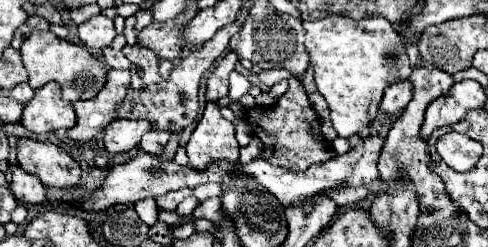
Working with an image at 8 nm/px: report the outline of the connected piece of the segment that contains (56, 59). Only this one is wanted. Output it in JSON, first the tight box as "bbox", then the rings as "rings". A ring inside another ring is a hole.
{"bbox":[22,30,108,102],"rings":[[[34,30],[22,44],[22,62],[24,68],[28,70],[28,84],[36,90],[42,88],[48,82],[58,82],[62,86],[62,98],[66,102],[76,102],[76,100],[90,100],[94,98],[102,86],[106,84],[106,74],[108,68],[102,64],[98,56],[88,52],[86,46],[74,44],[70,40],[62,40],[50,30]]]}

